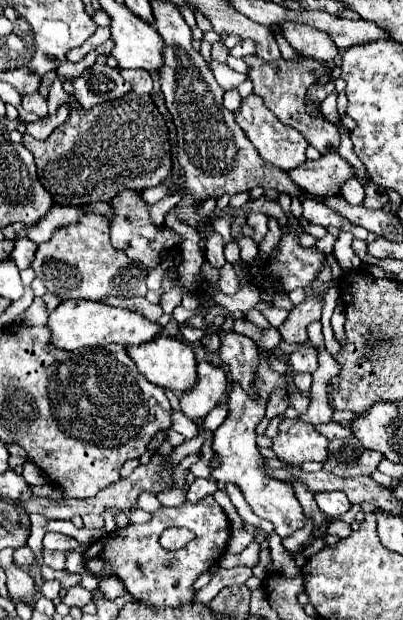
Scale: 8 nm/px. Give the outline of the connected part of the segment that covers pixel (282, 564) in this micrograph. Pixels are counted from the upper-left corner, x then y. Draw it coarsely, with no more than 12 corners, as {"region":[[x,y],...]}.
{"region":[[267,534],[267,546],[275,570],[297,576],[293,556],[283,548],[281,538]]}

